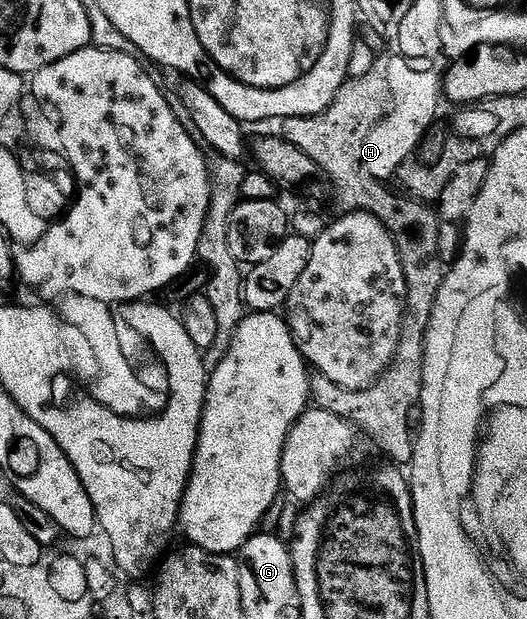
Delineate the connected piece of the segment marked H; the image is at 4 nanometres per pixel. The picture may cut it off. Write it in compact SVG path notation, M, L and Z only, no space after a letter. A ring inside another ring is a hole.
M386 53L378 57L372 69L362 77L347 78L346 83L336 93L332 105L318 115L301 115L295 119L285 120L281 124L281 134L289 143L296 145L312 161L316 161L319 172L330 179L336 203L341 212L367 211L377 217L394 238L397 252L400 253L401 267L406 278L406 310L407 316L402 327L402 337L396 357L392 365L366 391L344 390L323 375L315 374L310 381L311 400L315 406L326 412L348 420L357 428L370 433L375 443L383 450L383 456L390 459L394 455L413 457L414 444L406 435L406 415L415 396L422 391L422 374L425 371L426 335L431 325L433 309L436 299L442 288L444 278L444 264L438 255L439 251L439 223L438 218L431 218L431 213L422 205L396 205L390 201L390 195L382 191L382 187L366 187L368 179L388 175L394 166L397 166L409 147L415 148L416 141L429 132L430 127L439 116L440 79L433 70L418 72L411 60L400 55Z

